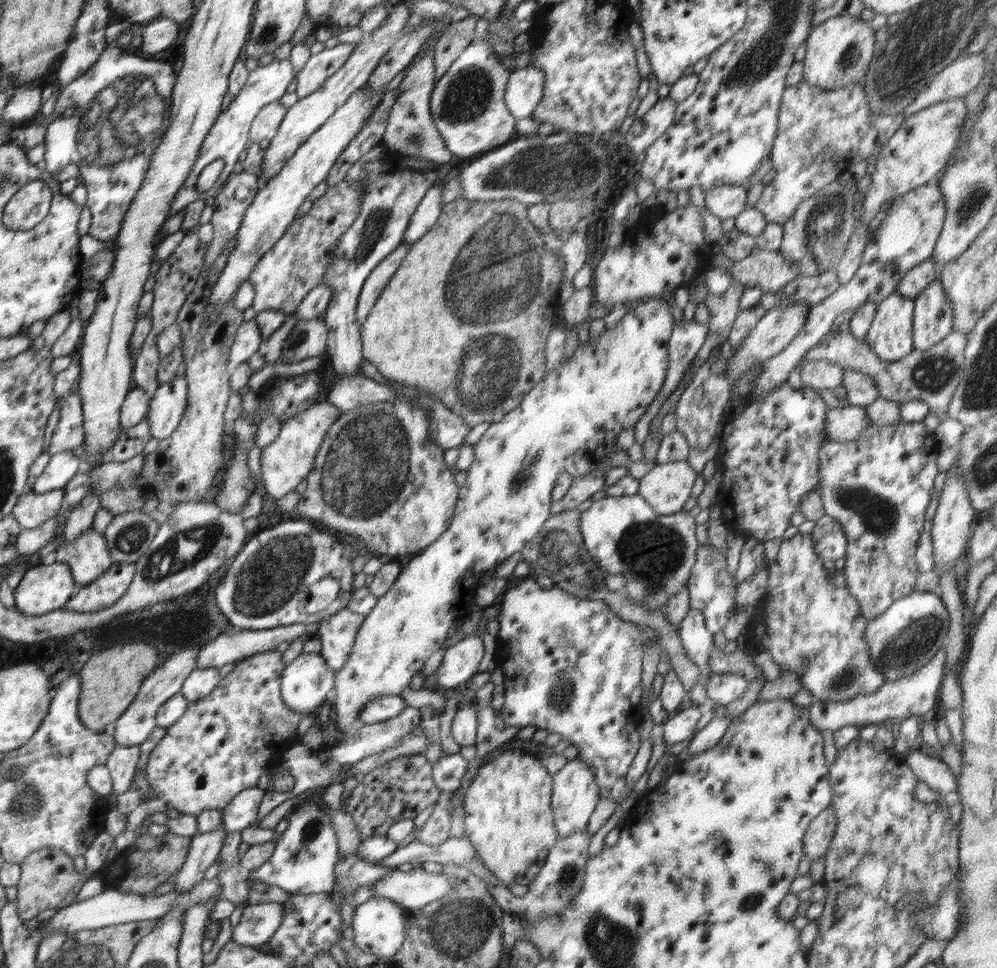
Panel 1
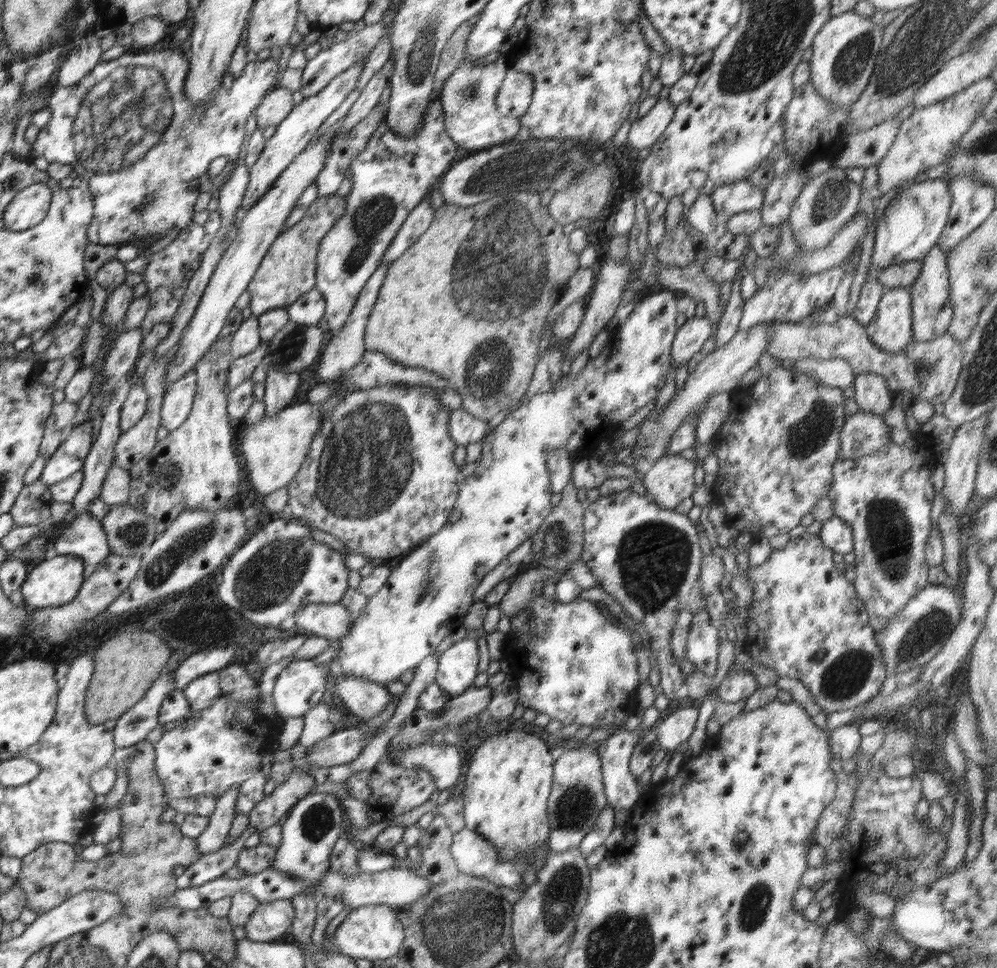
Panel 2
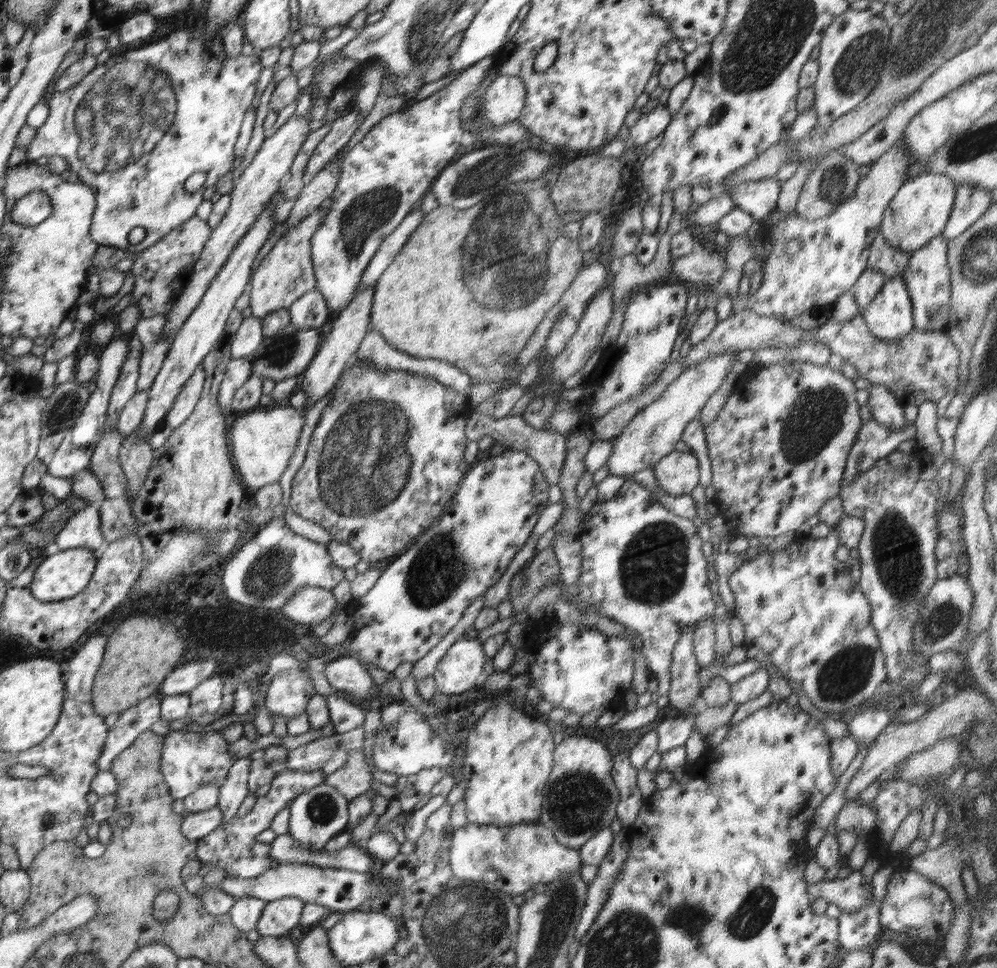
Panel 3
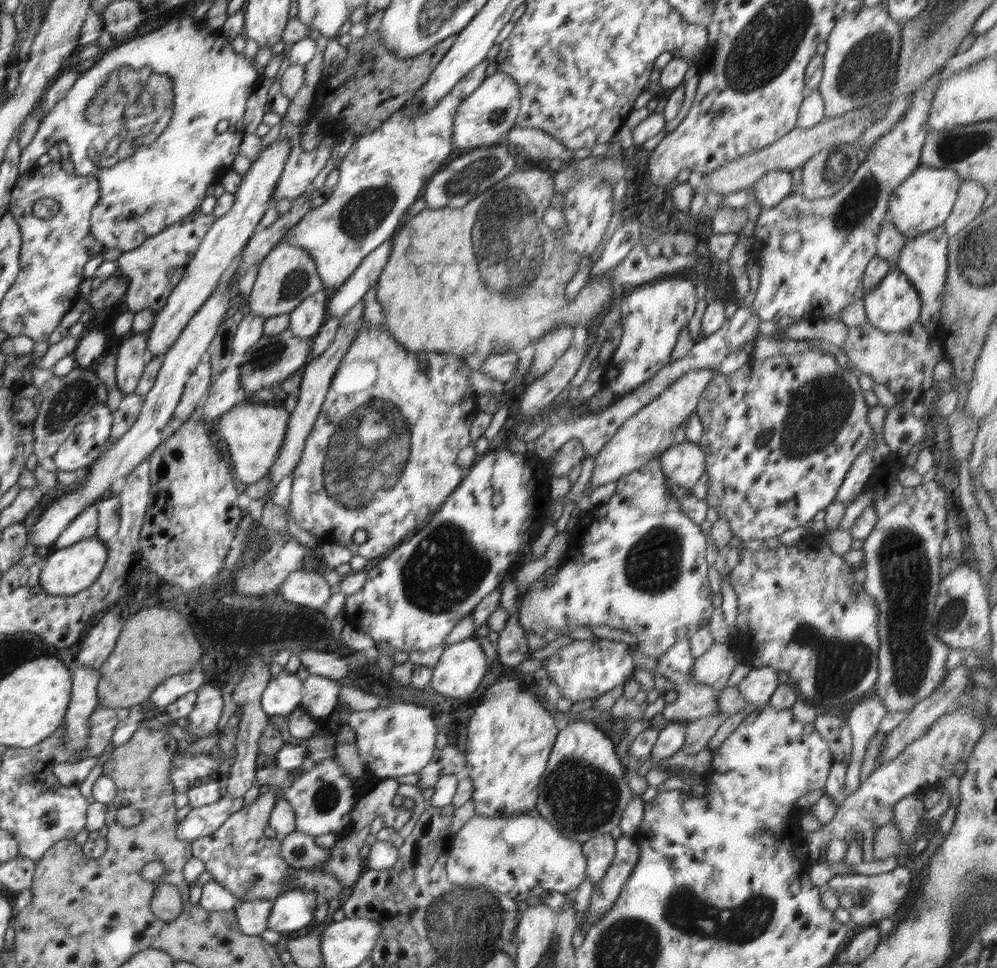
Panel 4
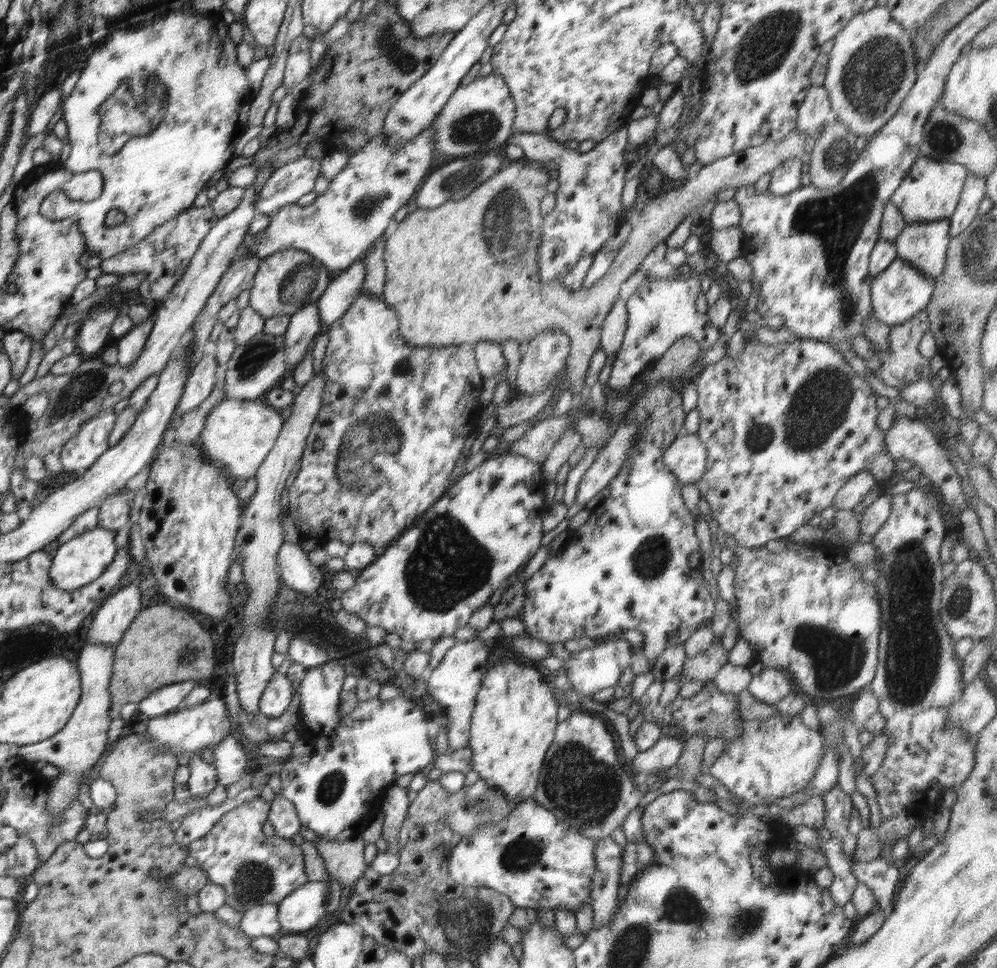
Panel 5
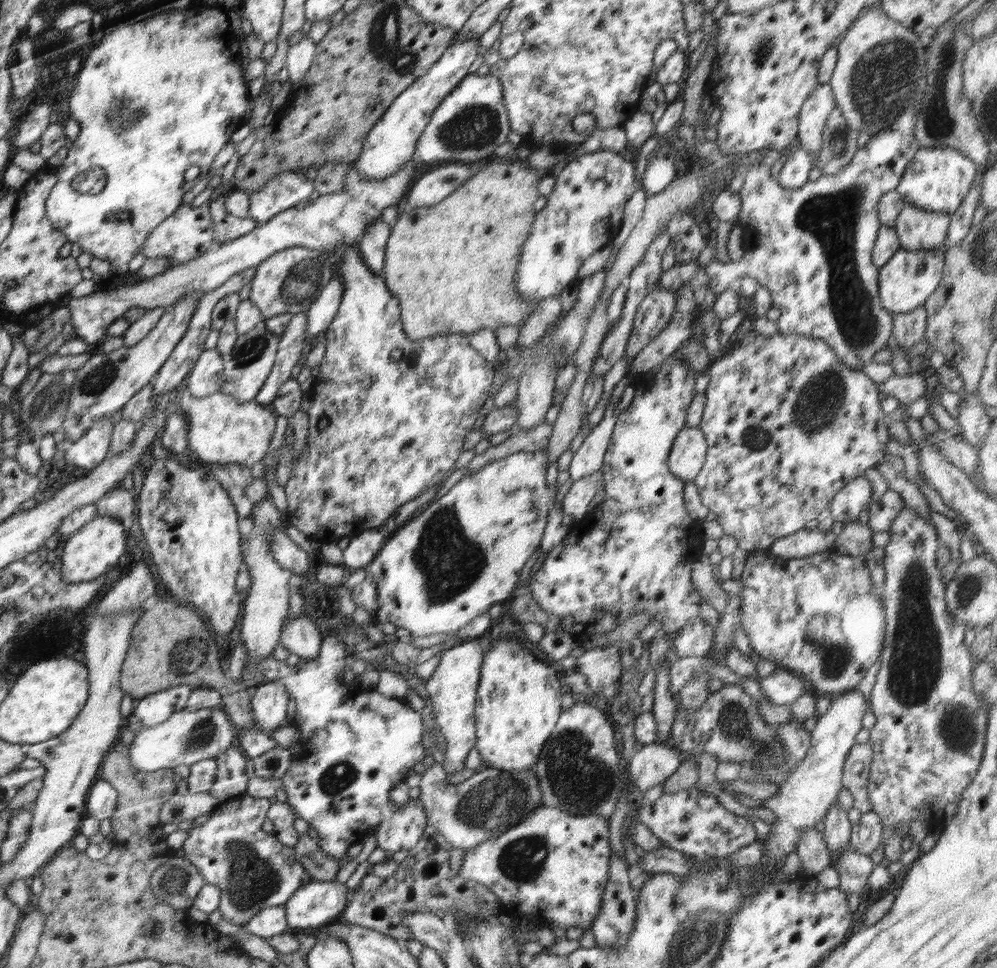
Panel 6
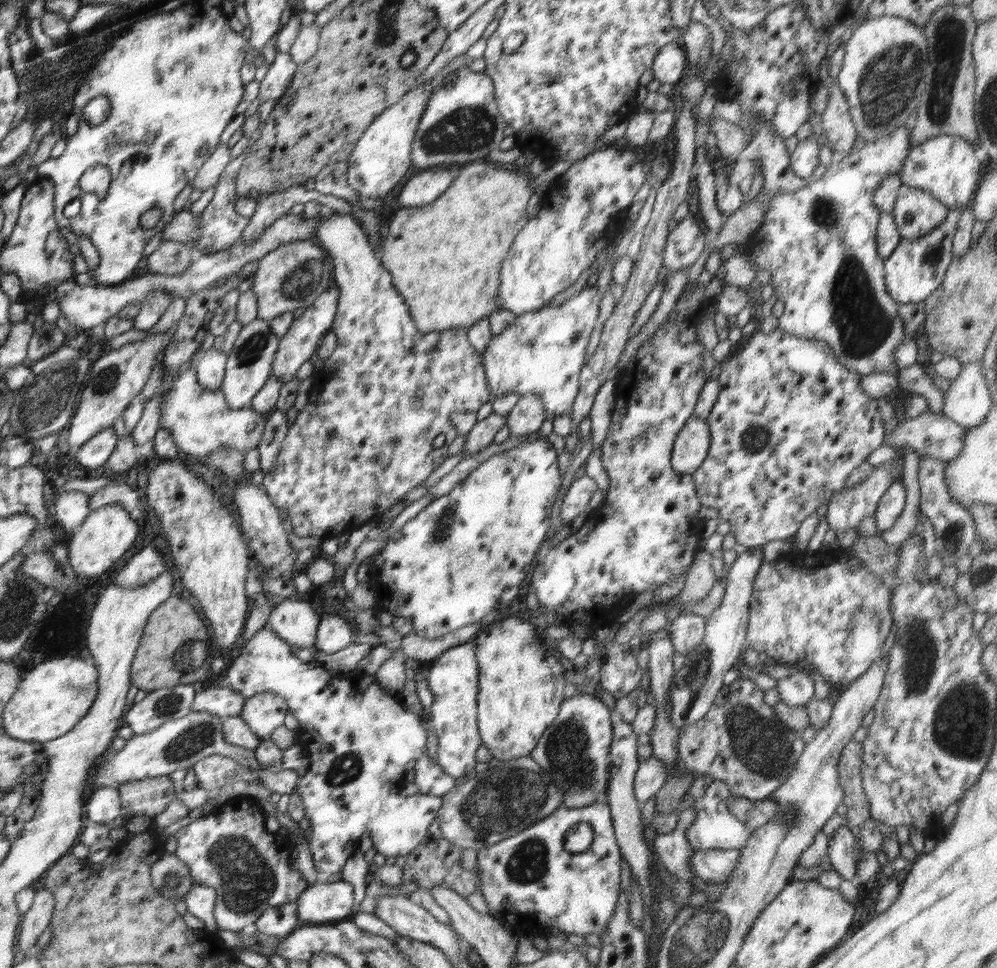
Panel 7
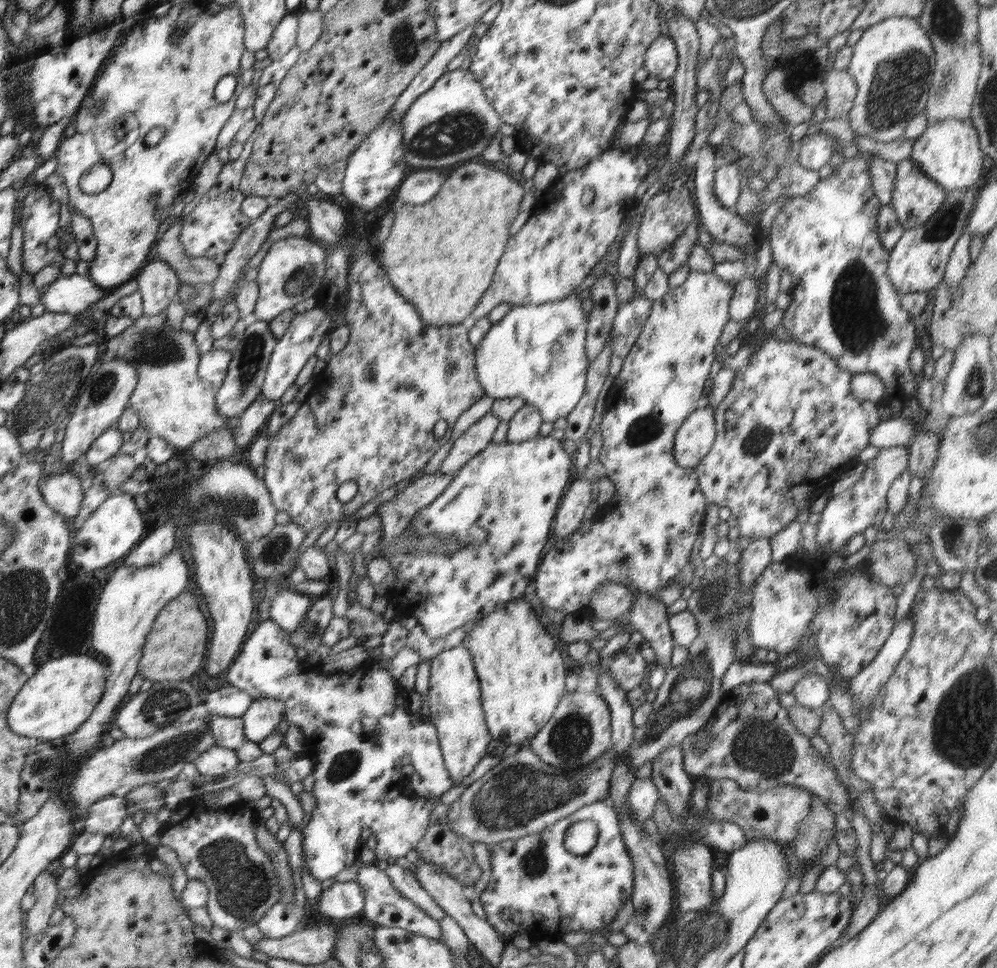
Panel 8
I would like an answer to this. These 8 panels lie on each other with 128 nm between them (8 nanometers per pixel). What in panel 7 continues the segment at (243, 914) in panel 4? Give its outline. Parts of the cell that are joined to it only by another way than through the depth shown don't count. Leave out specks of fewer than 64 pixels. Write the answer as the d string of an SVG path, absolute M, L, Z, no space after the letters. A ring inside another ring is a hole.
M290 902L264 911L256 920L257 932L284 938L300 926L296 903Z

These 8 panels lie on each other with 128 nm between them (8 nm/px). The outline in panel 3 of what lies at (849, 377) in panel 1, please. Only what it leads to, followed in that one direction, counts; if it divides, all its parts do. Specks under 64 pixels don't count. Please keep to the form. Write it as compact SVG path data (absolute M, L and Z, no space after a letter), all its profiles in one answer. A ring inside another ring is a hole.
M872 383L867 388L867 406L870 408L873 420L880 425L900 430L908 423L904 419L904 407L894 398L894 395L884 385Z

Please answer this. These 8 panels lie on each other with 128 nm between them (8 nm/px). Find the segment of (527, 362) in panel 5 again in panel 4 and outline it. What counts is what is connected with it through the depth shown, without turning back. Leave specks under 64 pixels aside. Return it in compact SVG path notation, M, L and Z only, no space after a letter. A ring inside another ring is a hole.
M560 326L550 333L546 333L535 341L534 358L529 372L536 374L536 378L548 372L556 361L566 352L572 342L573 330L570 326Z

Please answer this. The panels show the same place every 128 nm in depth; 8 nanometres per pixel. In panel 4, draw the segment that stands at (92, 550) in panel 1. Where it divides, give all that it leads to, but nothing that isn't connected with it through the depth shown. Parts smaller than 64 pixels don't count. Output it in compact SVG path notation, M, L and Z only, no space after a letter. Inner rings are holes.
M94 504L75 516L67 530L52 544L53 549L64 549L82 540L96 537L97 526L97 504Z

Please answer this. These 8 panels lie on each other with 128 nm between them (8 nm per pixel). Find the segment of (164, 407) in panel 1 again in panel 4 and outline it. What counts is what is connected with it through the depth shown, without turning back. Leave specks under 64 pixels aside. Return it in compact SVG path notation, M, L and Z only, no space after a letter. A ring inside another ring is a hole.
M206 351L202 354L198 366L194 369L188 382L185 384L182 396L173 412L173 417L176 418L176 420L186 422L192 418L201 400L205 398L209 392L209 388L211 387L210 377L210 354Z

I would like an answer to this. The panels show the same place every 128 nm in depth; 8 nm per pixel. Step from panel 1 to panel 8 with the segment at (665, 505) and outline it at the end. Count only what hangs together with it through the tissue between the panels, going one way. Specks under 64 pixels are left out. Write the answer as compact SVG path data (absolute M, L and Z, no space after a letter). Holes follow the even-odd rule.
M714 406L696 409L676 431L673 455L678 466L694 469L708 454L716 436Z

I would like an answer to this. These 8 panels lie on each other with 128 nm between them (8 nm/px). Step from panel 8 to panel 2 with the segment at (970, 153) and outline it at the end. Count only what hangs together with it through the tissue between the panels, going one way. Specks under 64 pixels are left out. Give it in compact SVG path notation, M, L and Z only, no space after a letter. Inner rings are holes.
M944 179L916 183L889 202L875 230L872 259L865 280L869 280L869 276L878 279L883 268L922 259L937 244L951 207L952 195L948 191L948 183Z

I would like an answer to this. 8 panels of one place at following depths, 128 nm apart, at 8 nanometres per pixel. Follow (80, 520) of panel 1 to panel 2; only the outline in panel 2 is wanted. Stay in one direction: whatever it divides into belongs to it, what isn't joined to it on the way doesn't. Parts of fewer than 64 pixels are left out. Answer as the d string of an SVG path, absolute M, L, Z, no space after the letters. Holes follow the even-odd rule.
M133 378L125 379L122 384L114 390L114 395L110 398L109 404L105 407L104 411L100 414L99 418L102 420L98 437L92 443L89 453L85 458L83 467L81 468L83 474L83 483L78 491L78 494L73 498L71 505L74 507L74 512L80 514L81 512L89 512L88 505L95 498L99 498L101 488L113 461L113 450L115 449L116 441L119 439L122 431L119 427L120 411L125 398L128 396L129 390L135 383Z

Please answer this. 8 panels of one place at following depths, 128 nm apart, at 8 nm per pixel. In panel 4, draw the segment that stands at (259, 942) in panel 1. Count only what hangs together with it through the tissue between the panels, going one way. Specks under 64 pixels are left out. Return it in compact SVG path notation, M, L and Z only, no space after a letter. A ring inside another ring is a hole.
M303 888L281 894L273 901L267 928L282 935L295 935L296 931L312 922L319 900L317 892Z

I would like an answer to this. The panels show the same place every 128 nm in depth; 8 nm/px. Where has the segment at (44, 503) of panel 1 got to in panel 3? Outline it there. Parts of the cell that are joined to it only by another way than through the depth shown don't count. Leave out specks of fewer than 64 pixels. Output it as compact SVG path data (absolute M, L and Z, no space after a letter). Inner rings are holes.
M28 489L22 496L15 499L5 513L8 515L6 525L10 525L10 528L31 525L45 513L42 497L36 490Z

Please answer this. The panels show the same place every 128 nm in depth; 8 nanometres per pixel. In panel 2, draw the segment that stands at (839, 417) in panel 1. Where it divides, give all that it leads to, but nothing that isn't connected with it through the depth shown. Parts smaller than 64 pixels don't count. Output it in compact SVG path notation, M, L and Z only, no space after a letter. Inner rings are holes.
M859 410L844 419L840 429L840 452L843 459L857 459L883 447L891 440L891 430L883 417Z

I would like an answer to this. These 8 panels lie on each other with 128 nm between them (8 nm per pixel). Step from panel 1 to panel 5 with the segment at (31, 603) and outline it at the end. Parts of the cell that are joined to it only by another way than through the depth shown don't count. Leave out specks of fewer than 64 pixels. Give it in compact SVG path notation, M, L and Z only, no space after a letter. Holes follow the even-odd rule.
M96 526L89 532L59 545L55 553L48 570L52 586L56 589L75 592L78 588L86 587L93 580L98 579L114 561L114 554L116 554L114 531Z

